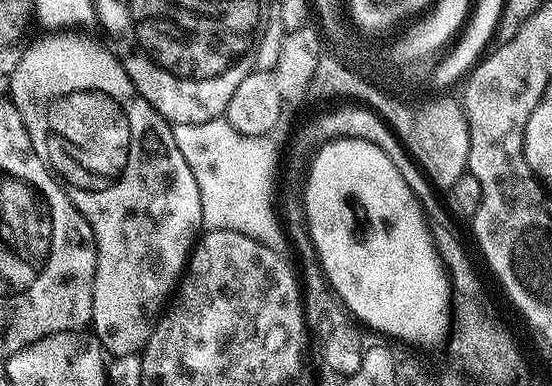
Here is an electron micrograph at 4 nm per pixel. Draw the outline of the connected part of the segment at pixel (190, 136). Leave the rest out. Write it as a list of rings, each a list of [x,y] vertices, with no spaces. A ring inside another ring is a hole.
[[[224,119],[205,121],[202,125],[173,125],[173,134],[175,143],[179,143],[179,151],[183,151],[183,159],[187,159],[187,167],[191,167],[191,175],[195,175],[195,183],[199,183],[204,224],[209,229],[237,231],[268,249],[280,250],[281,244],[287,241],[287,234],[282,219],[280,221],[273,210],[273,180],[276,177],[278,180],[279,163],[277,167],[277,149],[269,142],[270,138],[240,133]]]

